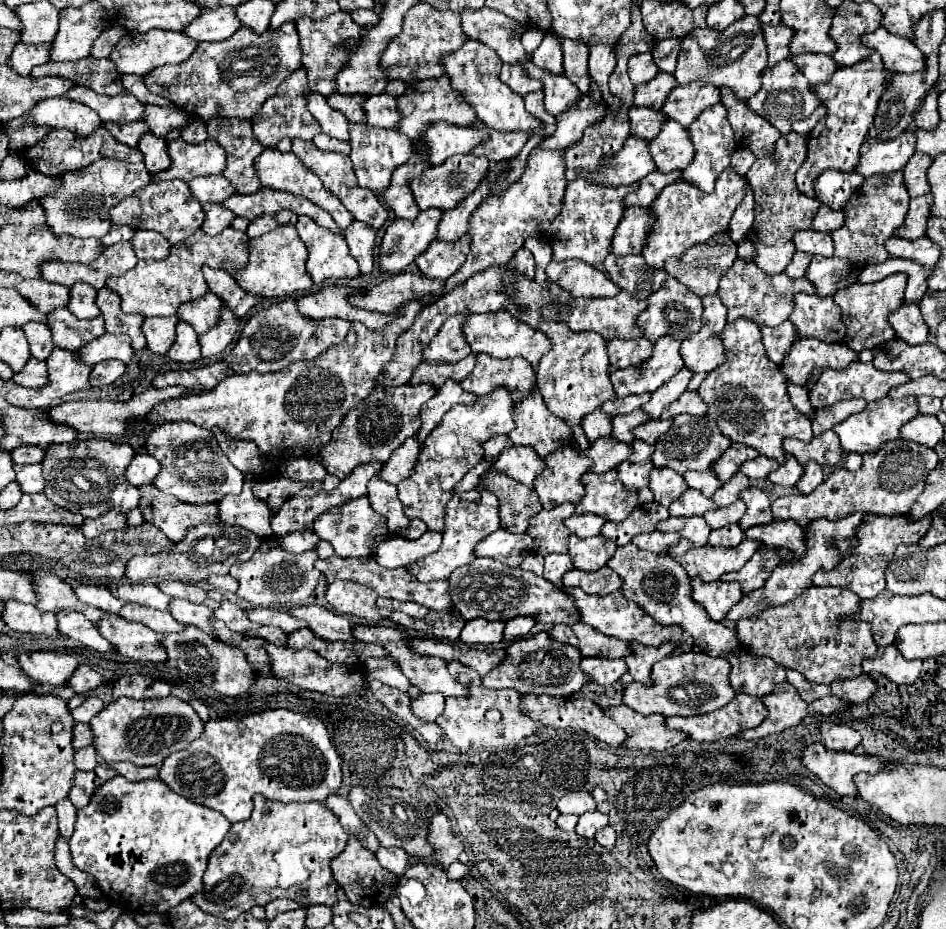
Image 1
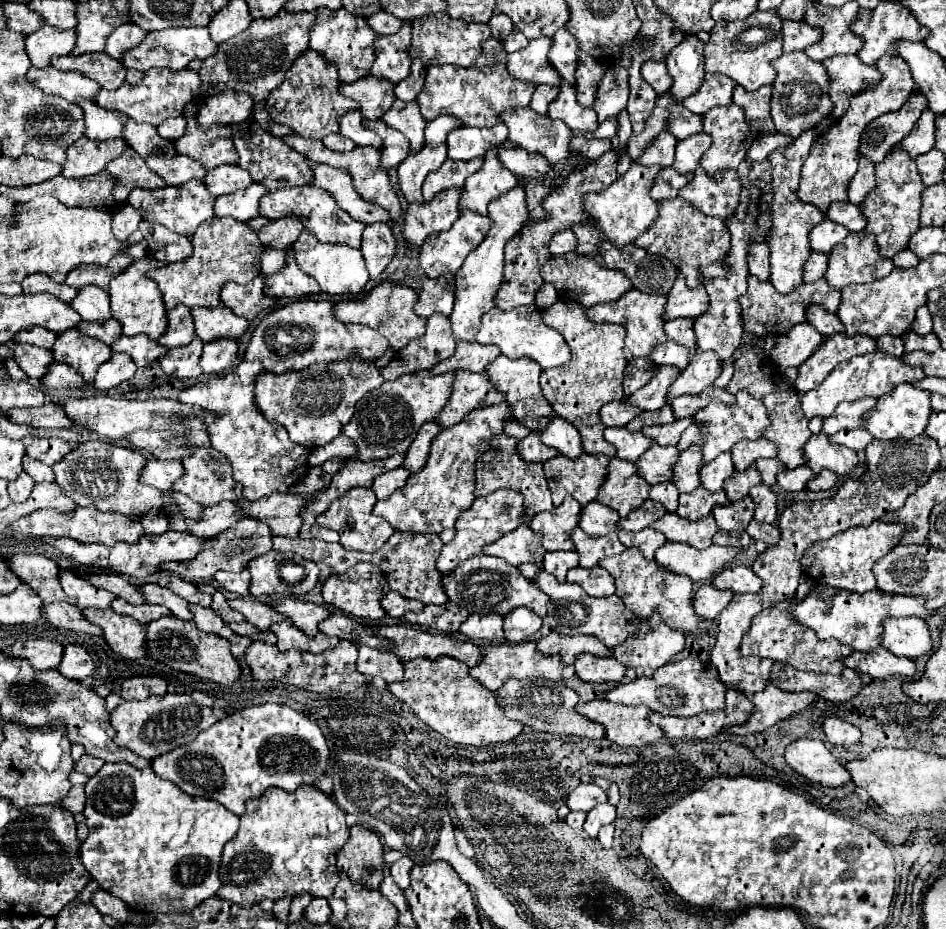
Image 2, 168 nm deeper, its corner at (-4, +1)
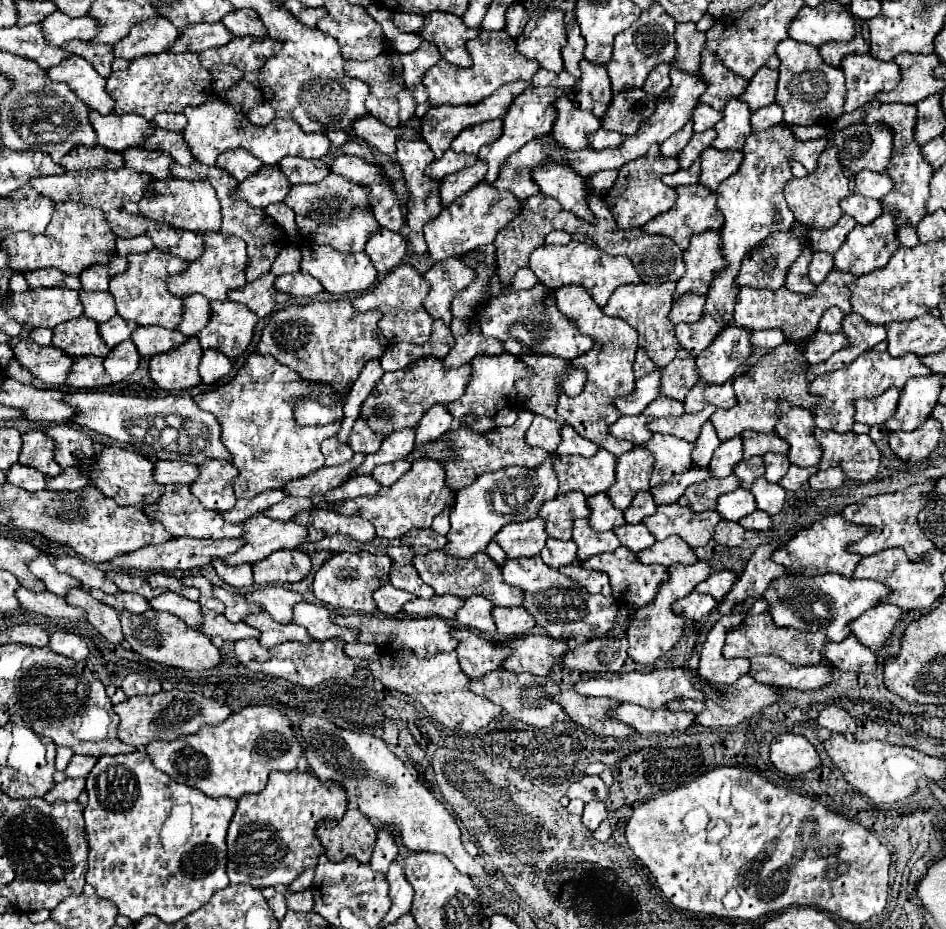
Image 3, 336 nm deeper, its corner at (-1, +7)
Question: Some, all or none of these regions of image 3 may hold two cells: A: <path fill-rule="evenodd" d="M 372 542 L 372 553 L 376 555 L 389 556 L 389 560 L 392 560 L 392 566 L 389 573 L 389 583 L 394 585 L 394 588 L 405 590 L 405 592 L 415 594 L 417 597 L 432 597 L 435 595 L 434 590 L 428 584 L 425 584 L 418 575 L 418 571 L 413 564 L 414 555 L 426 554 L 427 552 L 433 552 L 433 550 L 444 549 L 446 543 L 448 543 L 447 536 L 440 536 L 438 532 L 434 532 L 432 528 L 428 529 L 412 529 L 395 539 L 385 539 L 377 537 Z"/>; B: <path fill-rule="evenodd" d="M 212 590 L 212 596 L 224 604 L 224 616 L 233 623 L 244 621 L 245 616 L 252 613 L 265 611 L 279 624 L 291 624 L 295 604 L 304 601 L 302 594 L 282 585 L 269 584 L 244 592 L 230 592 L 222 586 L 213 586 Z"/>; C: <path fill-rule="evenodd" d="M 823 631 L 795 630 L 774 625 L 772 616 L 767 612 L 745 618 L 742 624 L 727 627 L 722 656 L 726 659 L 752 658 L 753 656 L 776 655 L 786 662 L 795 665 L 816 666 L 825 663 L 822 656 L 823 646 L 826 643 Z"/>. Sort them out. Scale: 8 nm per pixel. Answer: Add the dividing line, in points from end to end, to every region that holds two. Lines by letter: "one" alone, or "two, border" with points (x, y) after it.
A: one
B: two, border (242, 592), (249, 601), (257, 603), (263, 610)
C: one

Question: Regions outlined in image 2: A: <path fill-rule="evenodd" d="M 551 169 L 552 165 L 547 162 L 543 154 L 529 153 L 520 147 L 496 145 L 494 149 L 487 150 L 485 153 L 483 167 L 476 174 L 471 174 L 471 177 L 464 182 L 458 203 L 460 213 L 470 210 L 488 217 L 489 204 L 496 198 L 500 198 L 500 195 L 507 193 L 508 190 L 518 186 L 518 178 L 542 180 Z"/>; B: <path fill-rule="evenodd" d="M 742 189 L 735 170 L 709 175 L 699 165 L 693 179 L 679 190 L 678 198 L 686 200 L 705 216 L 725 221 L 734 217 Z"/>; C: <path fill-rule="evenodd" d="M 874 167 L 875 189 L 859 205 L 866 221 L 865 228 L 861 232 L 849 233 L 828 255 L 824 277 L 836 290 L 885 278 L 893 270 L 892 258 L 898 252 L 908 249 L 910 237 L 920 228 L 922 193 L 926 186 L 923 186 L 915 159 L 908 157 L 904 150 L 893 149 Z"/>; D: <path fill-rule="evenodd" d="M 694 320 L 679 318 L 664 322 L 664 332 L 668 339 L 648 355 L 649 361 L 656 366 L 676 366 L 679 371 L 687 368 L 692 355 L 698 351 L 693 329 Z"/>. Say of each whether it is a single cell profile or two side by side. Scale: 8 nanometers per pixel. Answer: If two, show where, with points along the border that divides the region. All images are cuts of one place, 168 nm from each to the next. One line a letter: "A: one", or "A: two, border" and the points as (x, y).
A: two, border (495, 148), (498, 160), (518, 177)
B: one
C: two, border (861, 231), (871, 233), (874, 236), (874, 244), (878, 252), (884, 257), (891, 259)
D: two, border (668, 339), (671, 338), (682, 345), (691, 355)

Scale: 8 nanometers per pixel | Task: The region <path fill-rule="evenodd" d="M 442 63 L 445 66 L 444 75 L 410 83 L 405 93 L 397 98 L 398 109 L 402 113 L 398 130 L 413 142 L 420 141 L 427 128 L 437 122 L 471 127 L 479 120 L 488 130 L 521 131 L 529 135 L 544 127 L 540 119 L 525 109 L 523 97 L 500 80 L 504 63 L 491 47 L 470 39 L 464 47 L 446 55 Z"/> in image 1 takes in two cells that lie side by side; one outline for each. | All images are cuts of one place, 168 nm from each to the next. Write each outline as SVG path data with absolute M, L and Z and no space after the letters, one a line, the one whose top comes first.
M470 39L464 47L446 55L442 63L445 66L444 74L449 75L451 85L457 91L463 92L464 99L475 108L478 120L486 129L499 132L521 131L531 135L544 127L540 119L525 109L523 97L514 93L500 80L504 63L491 47L487 47L481 41Z
M447 74L410 83L405 93L397 98L397 105L402 113L398 130L410 137L413 142L420 141L420 137L426 134L427 128L437 122L458 127L471 127L478 121L475 108L464 99L462 91L454 89Z

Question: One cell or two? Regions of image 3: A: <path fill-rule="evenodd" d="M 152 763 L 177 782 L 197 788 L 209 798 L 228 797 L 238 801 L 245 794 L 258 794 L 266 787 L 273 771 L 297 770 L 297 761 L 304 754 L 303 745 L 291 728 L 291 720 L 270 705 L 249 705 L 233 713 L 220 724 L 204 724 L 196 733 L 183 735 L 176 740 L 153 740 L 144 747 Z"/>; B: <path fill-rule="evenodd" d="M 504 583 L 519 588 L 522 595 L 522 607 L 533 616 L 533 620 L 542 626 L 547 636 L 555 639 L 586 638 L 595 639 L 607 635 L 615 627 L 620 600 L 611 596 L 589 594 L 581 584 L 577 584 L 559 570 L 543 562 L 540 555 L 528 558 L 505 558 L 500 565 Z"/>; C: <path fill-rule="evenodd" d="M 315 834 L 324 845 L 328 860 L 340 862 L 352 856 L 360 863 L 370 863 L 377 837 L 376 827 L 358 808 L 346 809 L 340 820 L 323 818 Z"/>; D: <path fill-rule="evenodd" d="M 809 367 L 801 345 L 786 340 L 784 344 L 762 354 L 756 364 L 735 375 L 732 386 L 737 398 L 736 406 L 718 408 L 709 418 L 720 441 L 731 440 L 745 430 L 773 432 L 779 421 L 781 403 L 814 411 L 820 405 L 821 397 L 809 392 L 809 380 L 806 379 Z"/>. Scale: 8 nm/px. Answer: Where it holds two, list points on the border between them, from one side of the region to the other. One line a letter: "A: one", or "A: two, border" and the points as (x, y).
A: one
B: one
C: one
D: one

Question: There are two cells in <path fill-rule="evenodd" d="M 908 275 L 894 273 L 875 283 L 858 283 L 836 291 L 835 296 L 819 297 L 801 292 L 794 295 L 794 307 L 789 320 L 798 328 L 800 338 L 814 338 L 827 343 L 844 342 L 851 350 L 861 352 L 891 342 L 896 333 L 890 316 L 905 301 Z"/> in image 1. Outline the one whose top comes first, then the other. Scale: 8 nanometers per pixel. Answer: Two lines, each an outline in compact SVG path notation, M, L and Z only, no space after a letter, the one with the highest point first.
M894 273L875 283L858 283L851 287L844 287L836 291L833 301L839 306L841 320L846 329L844 343L857 352L874 349L882 343L891 342L896 338L896 333L891 326L890 316L903 305L905 301L908 275Z
M795 294L789 320L798 328L800 338L814 338L827 343L844 342L846 329L833 296Z

